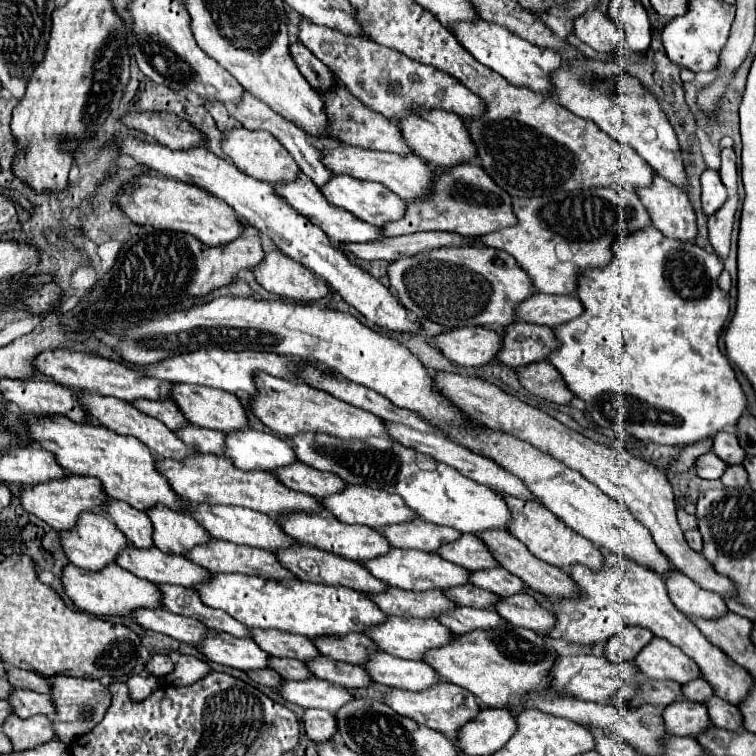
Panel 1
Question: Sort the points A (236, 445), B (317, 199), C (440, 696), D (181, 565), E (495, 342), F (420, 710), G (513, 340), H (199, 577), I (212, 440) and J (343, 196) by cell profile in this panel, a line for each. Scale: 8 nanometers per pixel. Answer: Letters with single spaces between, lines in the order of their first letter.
A
B
C F
D H
E
G
I
J

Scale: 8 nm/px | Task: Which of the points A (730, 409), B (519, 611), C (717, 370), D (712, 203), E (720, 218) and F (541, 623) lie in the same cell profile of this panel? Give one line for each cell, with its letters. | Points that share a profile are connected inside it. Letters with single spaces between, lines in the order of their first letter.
A C
B F
D
E

